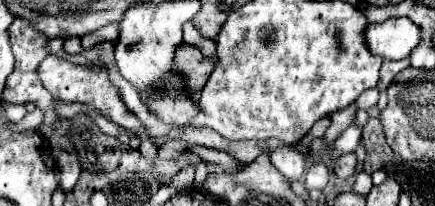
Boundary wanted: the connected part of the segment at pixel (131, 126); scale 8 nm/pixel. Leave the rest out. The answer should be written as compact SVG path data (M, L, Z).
M48 56L42 64L40 64L40 78L44 88L52 94L54 100L64 100L64 102L80 102L80 104L90 104L92 108L96 108L100 114L108 116L110 122L114 122L116 126L120 126L122 130L126 130L130 136L140 136L140 138L150 138L144 124L136 118L136 114L132 114L118 88L110 82L108 78L108 68L100 66L100 70L92 70L92 66L80 66L80 64L72 64L68 60L62 60L58 56Z

